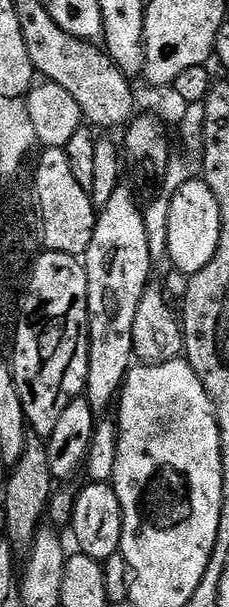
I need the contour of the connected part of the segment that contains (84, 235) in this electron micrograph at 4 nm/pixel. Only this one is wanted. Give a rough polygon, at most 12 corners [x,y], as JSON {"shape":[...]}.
{"shape":[[63,148],[40,185],[52,252],[80,258],[98,208]]}

